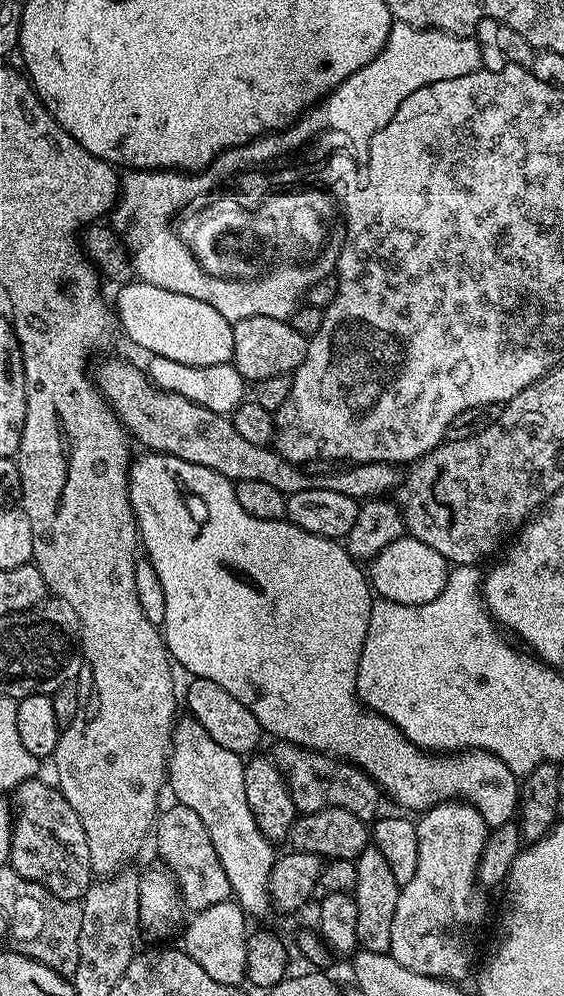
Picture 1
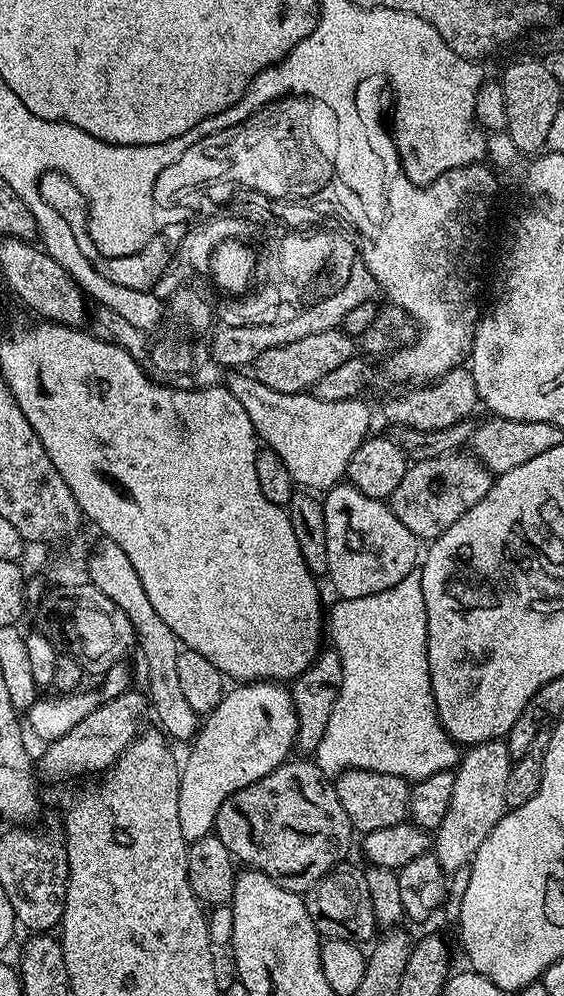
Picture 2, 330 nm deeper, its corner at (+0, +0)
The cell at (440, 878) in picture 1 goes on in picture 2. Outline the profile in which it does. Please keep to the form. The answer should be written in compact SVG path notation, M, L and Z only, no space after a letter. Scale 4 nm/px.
M503 739L471 745L461 755L460 763L454 769L456 781L454 794L450 797L450 810L446 810L442 826L434 833L434 855L444 873L467 869L478 846L482 846L490 830L498 826L506 811L506 781L510 778L513 763L514 757Z

